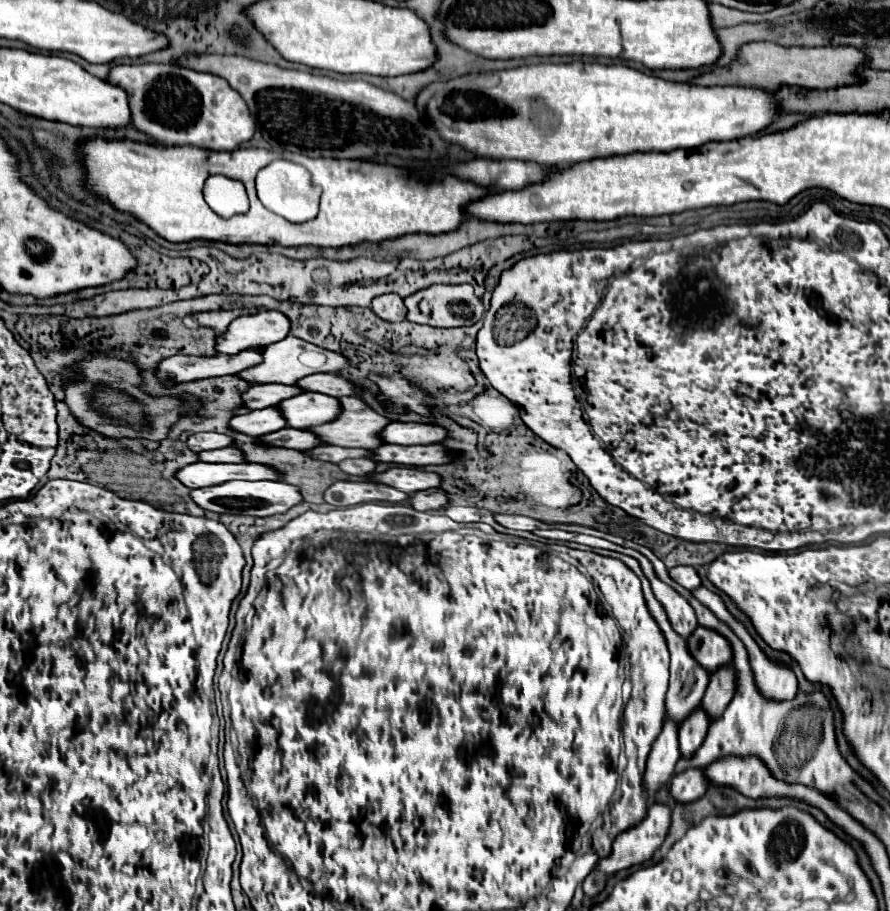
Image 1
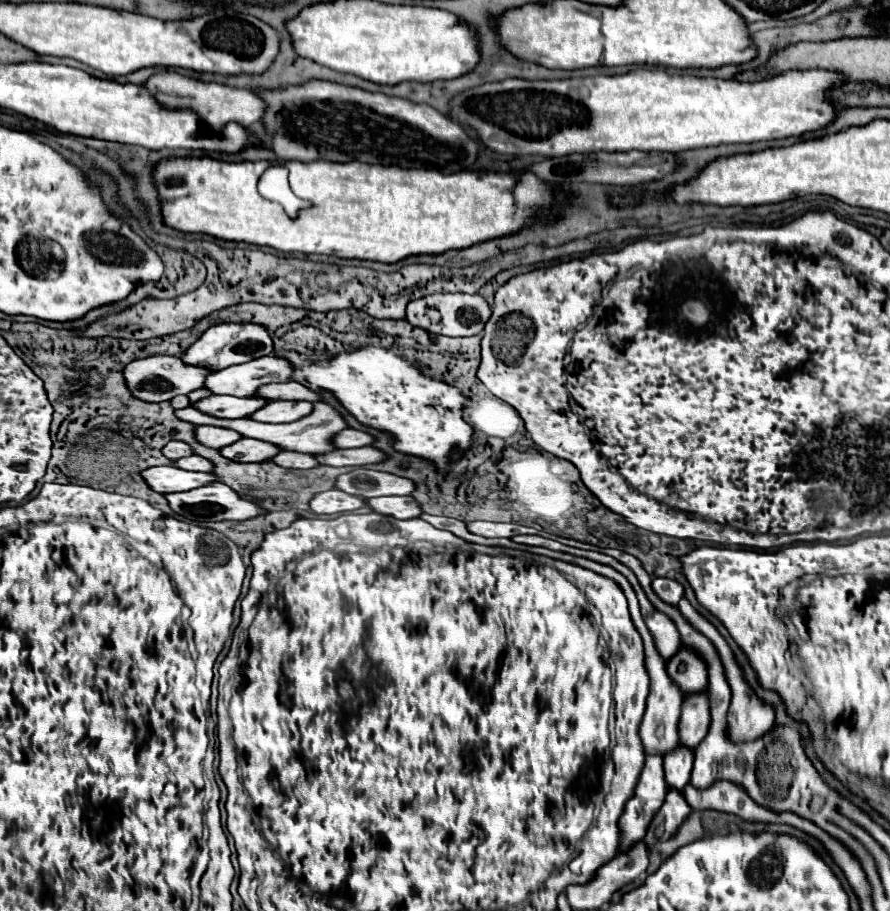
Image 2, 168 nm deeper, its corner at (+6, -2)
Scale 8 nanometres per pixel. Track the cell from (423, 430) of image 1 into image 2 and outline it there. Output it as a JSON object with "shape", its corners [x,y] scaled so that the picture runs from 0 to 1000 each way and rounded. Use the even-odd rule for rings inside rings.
{"shape":[[[390,470],[383,476],[379,476],[379,481],[374,485],[379,492],[401,492],[401,490],[417,490],[421,485],[421,481],[415,474]]]}

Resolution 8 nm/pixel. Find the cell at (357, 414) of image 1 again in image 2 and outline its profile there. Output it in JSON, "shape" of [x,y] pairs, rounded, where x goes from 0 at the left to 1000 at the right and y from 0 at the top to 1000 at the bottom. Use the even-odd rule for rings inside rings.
{"shape":[[[354,441],[354,448],[347,457],[338,459],[338,461],[331,461],[331,463],[325,463],[325,465],[296,465],[296,463],[289,463],[289,461],[282,461],[282,459],[242,459],[242,457],[235,457],[235,454],[226,454],[221,448],[217,446],[210,446],[206,450],[199,450],[199,457],[206,459],[206,461],[212,461],[217,463],[219,468],[224,465],[244,465],[244,468],[253,468],[253,470],[262,470],[266,472],[271,479],[275,481],[289,481],[289,483],[300,483],[300,485],[307,485],[311,490],[316,490],[318,494],[334,494],[334,496],[345,496],[345,498],[363,498],[363,496],[372,496],[376,494],[374,490],[374,481],[392,470],[390,461],[367,441]]]}

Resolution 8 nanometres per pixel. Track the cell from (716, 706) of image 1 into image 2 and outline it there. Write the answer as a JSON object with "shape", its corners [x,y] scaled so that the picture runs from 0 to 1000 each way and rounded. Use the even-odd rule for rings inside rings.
{"shape":[[[794,760],[772,762],[765,784],[765,797],[763,797],[763,814],[774,821],[781,821],[797,801],[797,788],[799,788],[799,779],[797,779]]]}

